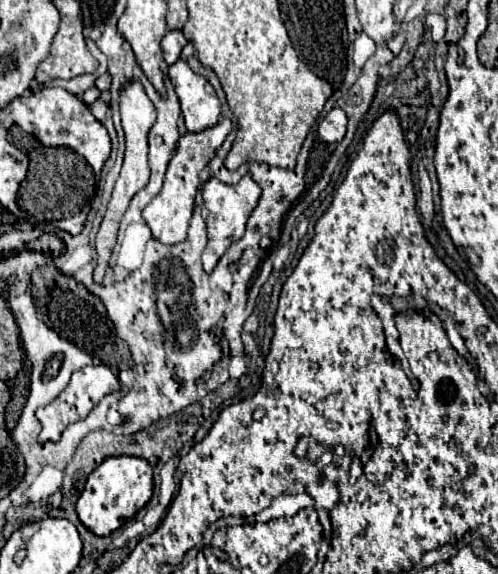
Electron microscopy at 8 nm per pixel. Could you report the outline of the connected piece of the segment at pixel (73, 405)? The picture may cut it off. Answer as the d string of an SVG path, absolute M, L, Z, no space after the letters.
M99 364L99 366L85 366L85 368L77 370L71 376L71 382L67 384L67 388L51 404L47 404L43 408L37 408L37 418L39 418L39 422L43 426L43 430L39 434L39 440L41 442L47 442L47 440L57 442L61 432L69 424L73 424L77 420L83 420L99 404L101 398L105 398L107 394L111 394L115 390L119 390L119 378L113 374L113 370L109 366Z

